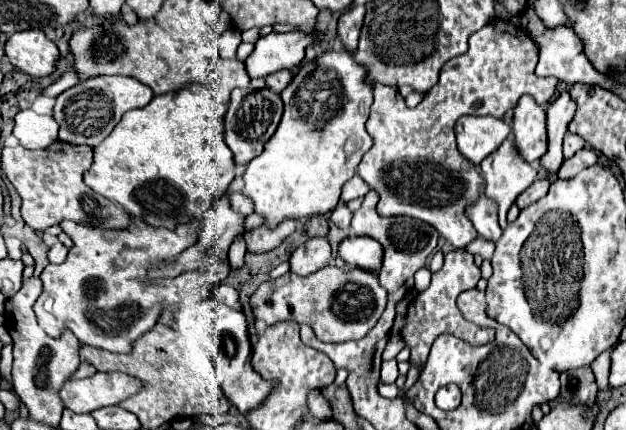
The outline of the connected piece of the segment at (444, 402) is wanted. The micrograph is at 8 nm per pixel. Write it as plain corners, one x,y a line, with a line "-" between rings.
448,384
448,386
442,386
438,392
436,392
436,404
442,408
442,410
454,410
458,404
460,404
460,398
462,398
462,392
456,384

